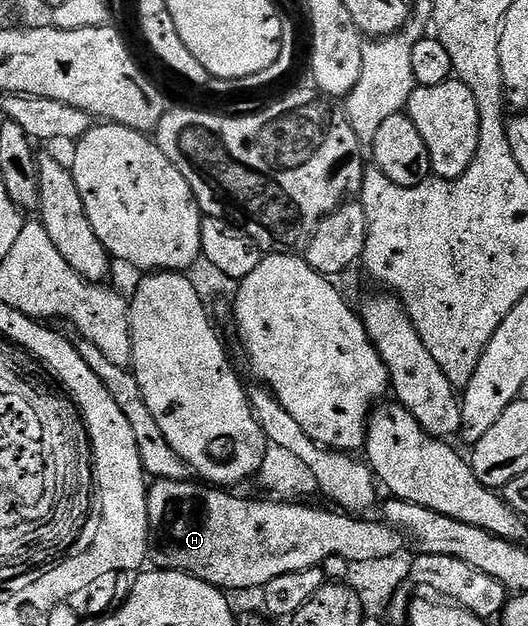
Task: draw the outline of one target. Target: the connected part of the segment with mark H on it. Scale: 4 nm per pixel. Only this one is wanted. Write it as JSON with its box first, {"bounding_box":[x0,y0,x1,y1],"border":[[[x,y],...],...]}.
{"bounding_box":[147,479,405,593],"border":[[[156,479],[147,488],[147,516],[151,530],[153,551],[159,554],[160,568],[184,571],[224,593],[261,589],[273,577],[297,573],[301,569],[321,567],[325,557],[340,556],[349,564],[355,561],[372,561],[400,554],[405,539],[399,528],[386,521],[374,523],[371,519],[355,519],[354,514],[338,510],[322,511],[319,507],[306,507],[303,501],[276,501],[267,499],[242,499],[230,495],[230,490],[208,485],[203,481],[185,479]]]}

